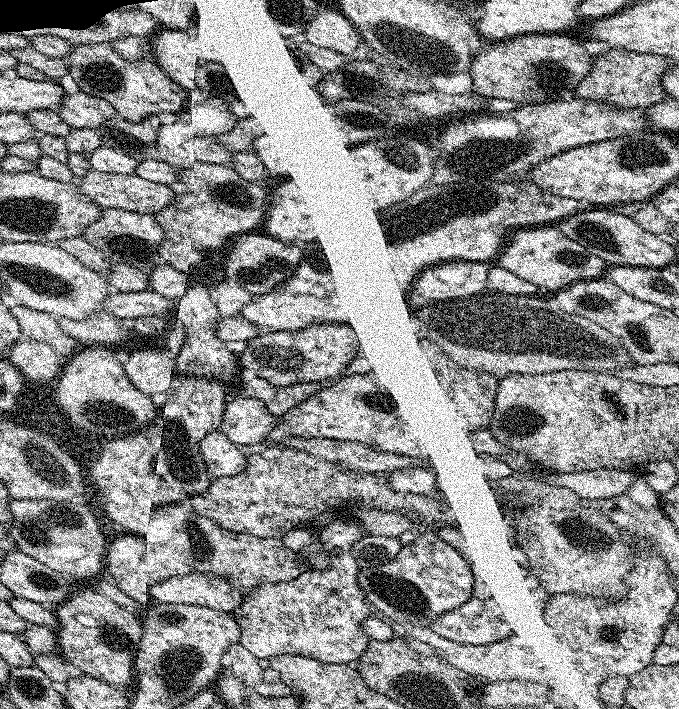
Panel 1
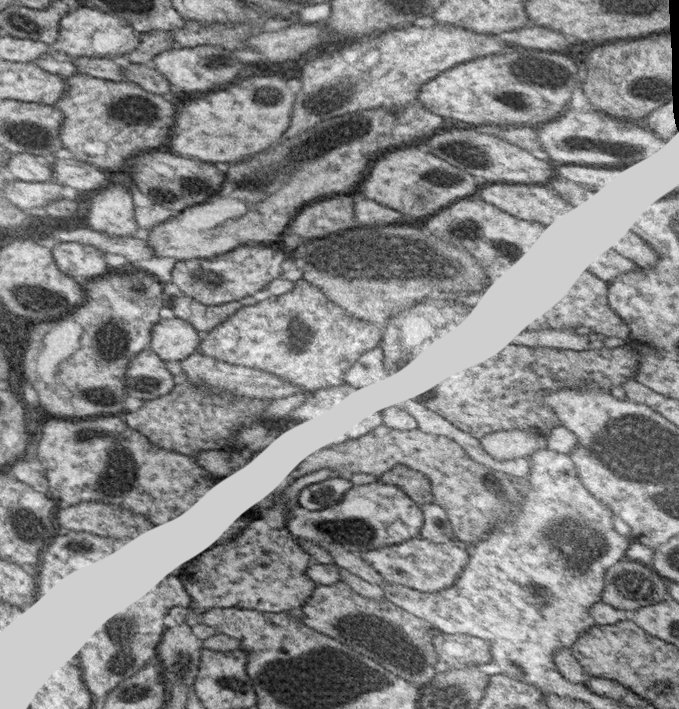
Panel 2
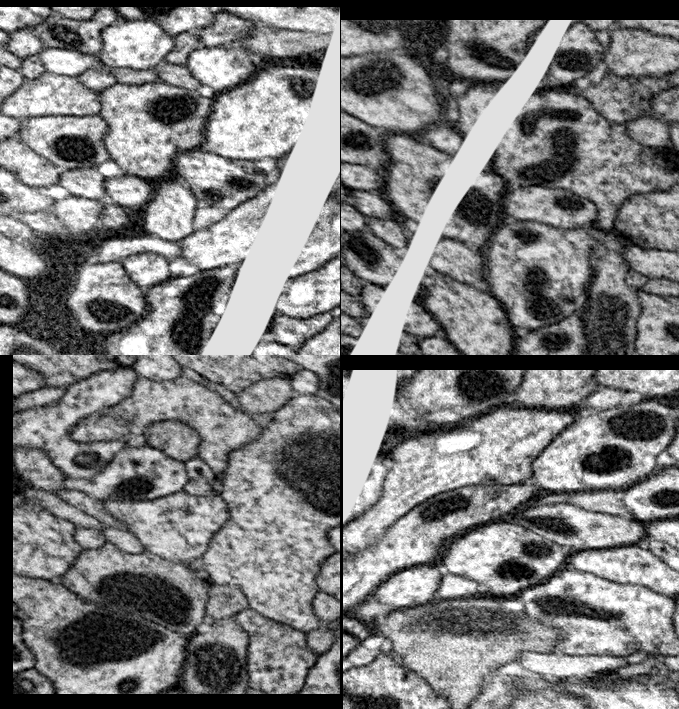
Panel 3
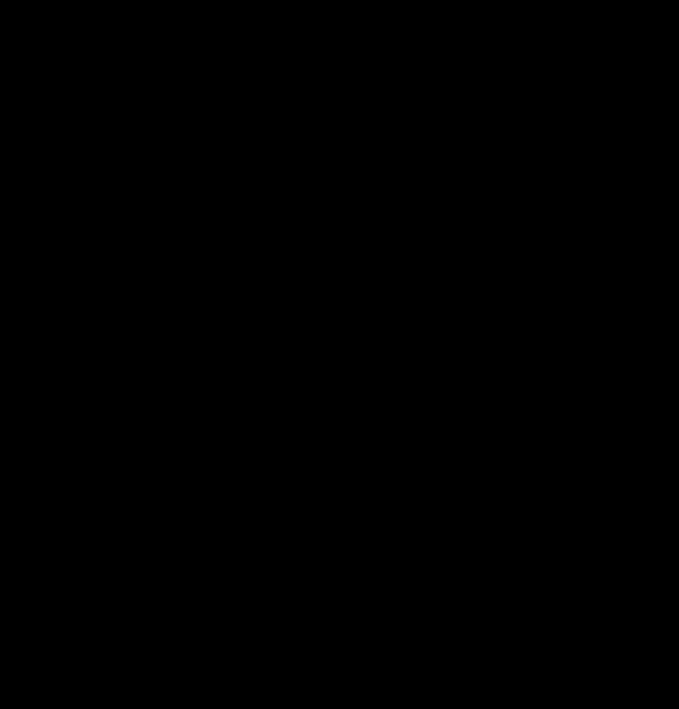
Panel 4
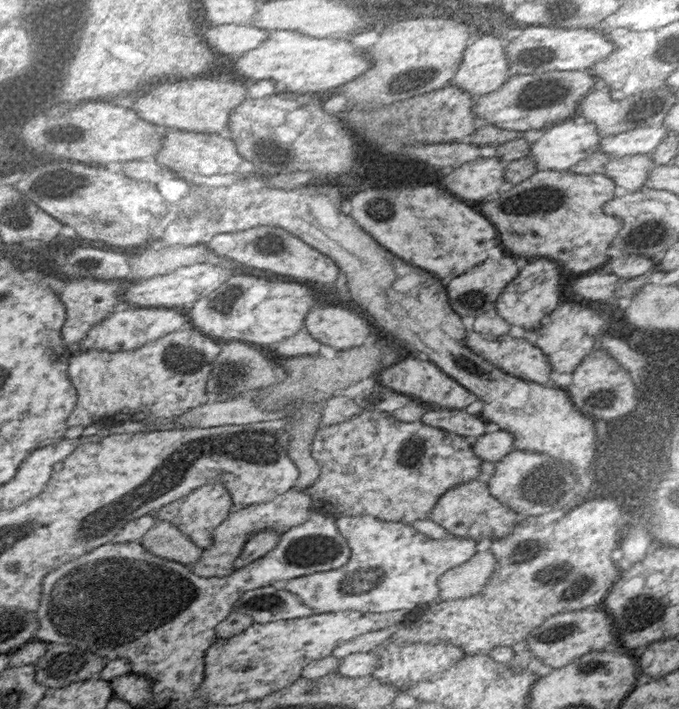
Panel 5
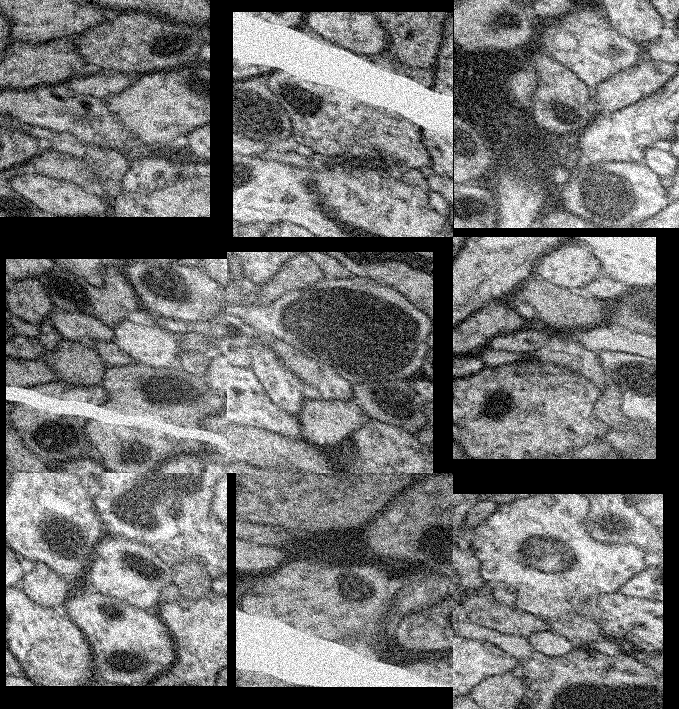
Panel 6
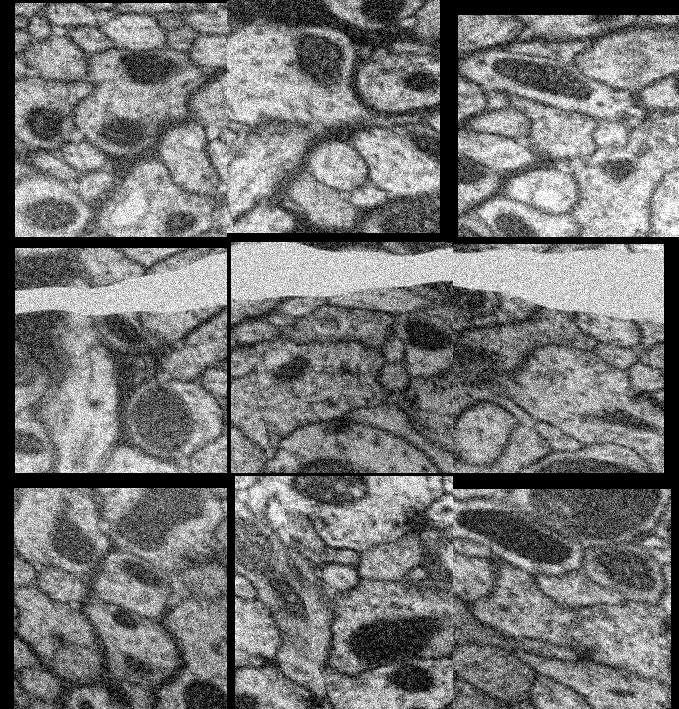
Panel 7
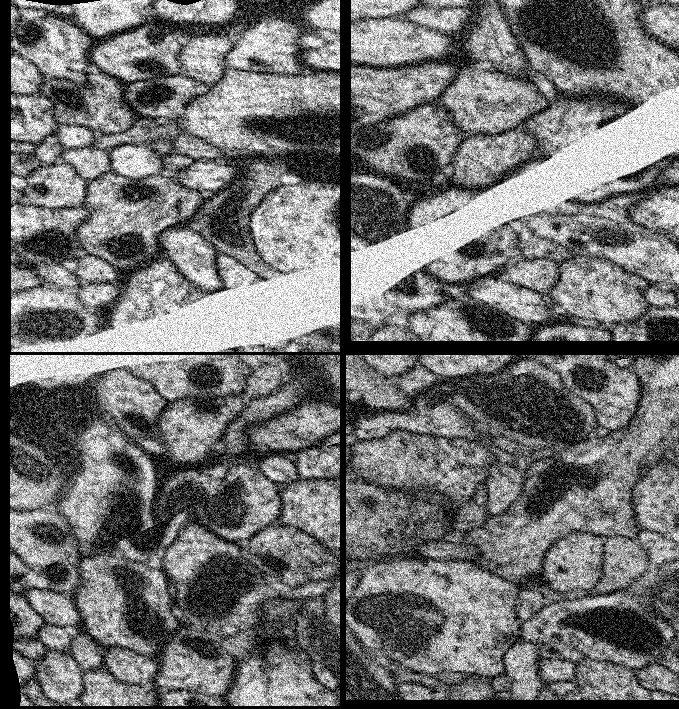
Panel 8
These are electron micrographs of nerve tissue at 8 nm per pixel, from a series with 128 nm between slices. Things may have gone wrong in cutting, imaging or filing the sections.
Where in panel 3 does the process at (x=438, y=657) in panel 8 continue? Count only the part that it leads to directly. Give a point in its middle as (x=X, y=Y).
(x=48, y=427)

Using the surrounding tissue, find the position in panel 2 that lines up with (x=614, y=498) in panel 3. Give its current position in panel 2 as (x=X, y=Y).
(x=525, y=139)

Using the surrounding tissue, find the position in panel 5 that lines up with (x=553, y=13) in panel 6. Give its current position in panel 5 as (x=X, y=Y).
(x=604, y=297)

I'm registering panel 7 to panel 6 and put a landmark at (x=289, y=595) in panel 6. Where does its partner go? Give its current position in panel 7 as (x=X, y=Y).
(x=242, y=56)

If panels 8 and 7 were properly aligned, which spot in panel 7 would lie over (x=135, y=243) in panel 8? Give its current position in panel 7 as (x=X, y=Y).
(x=127, y=128)

